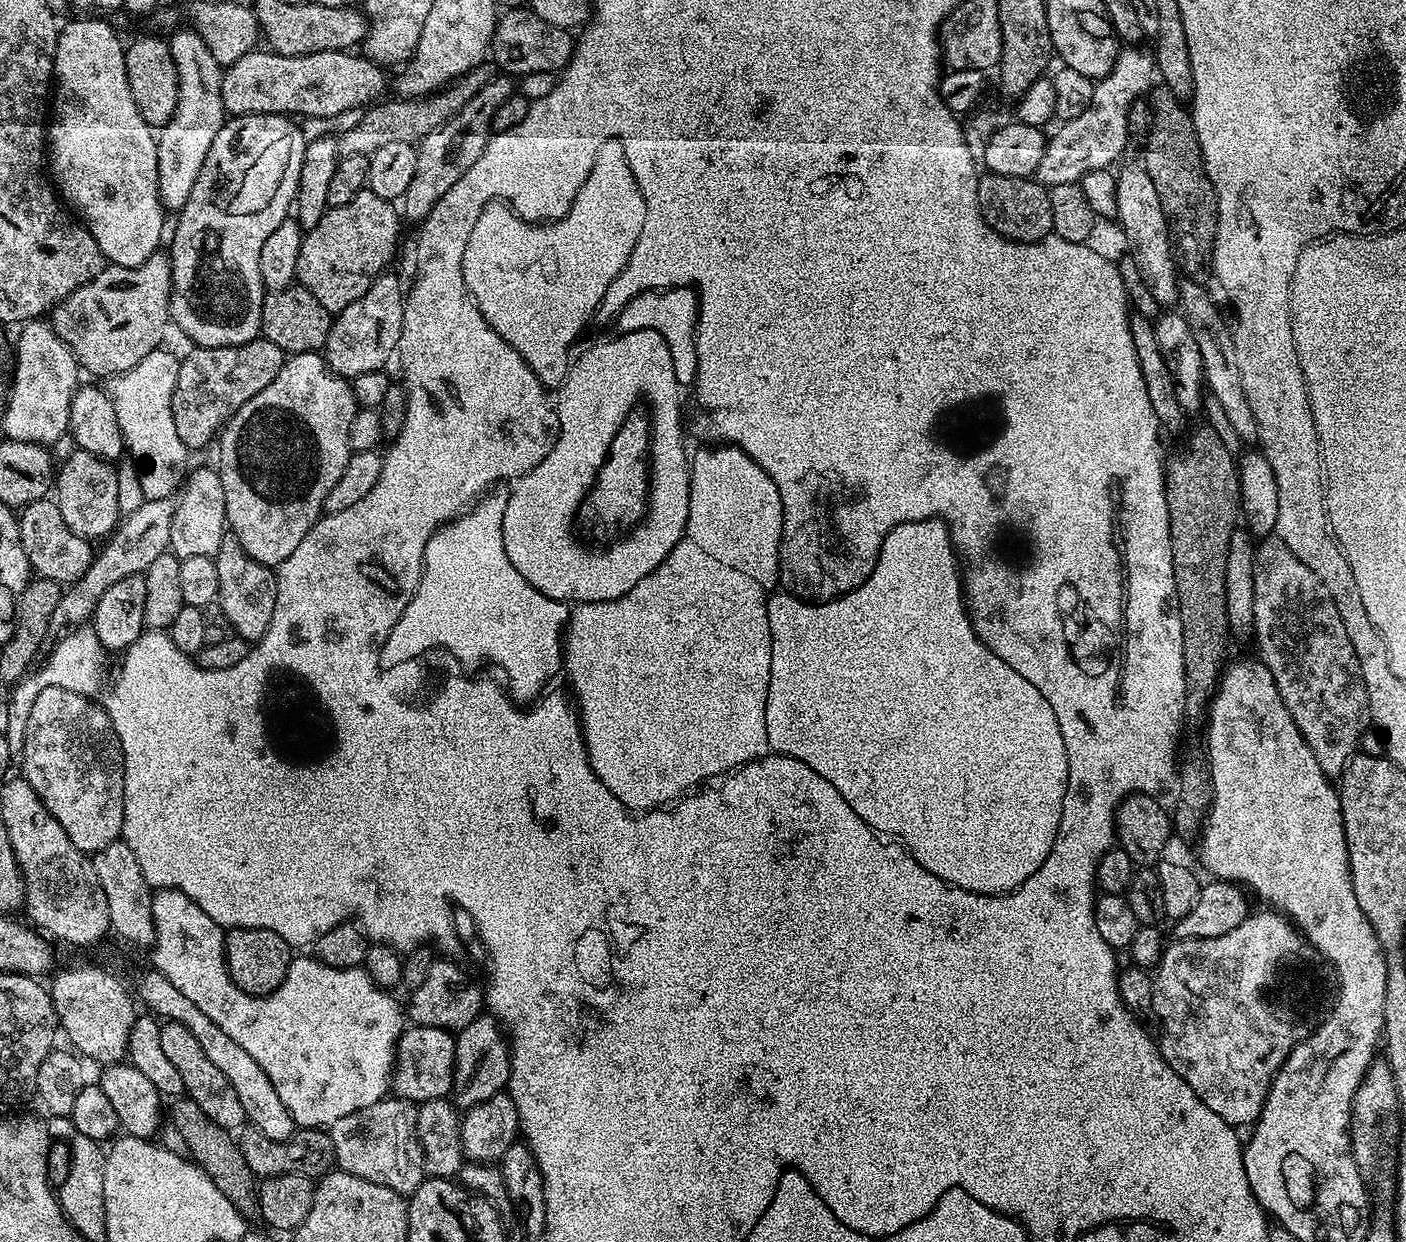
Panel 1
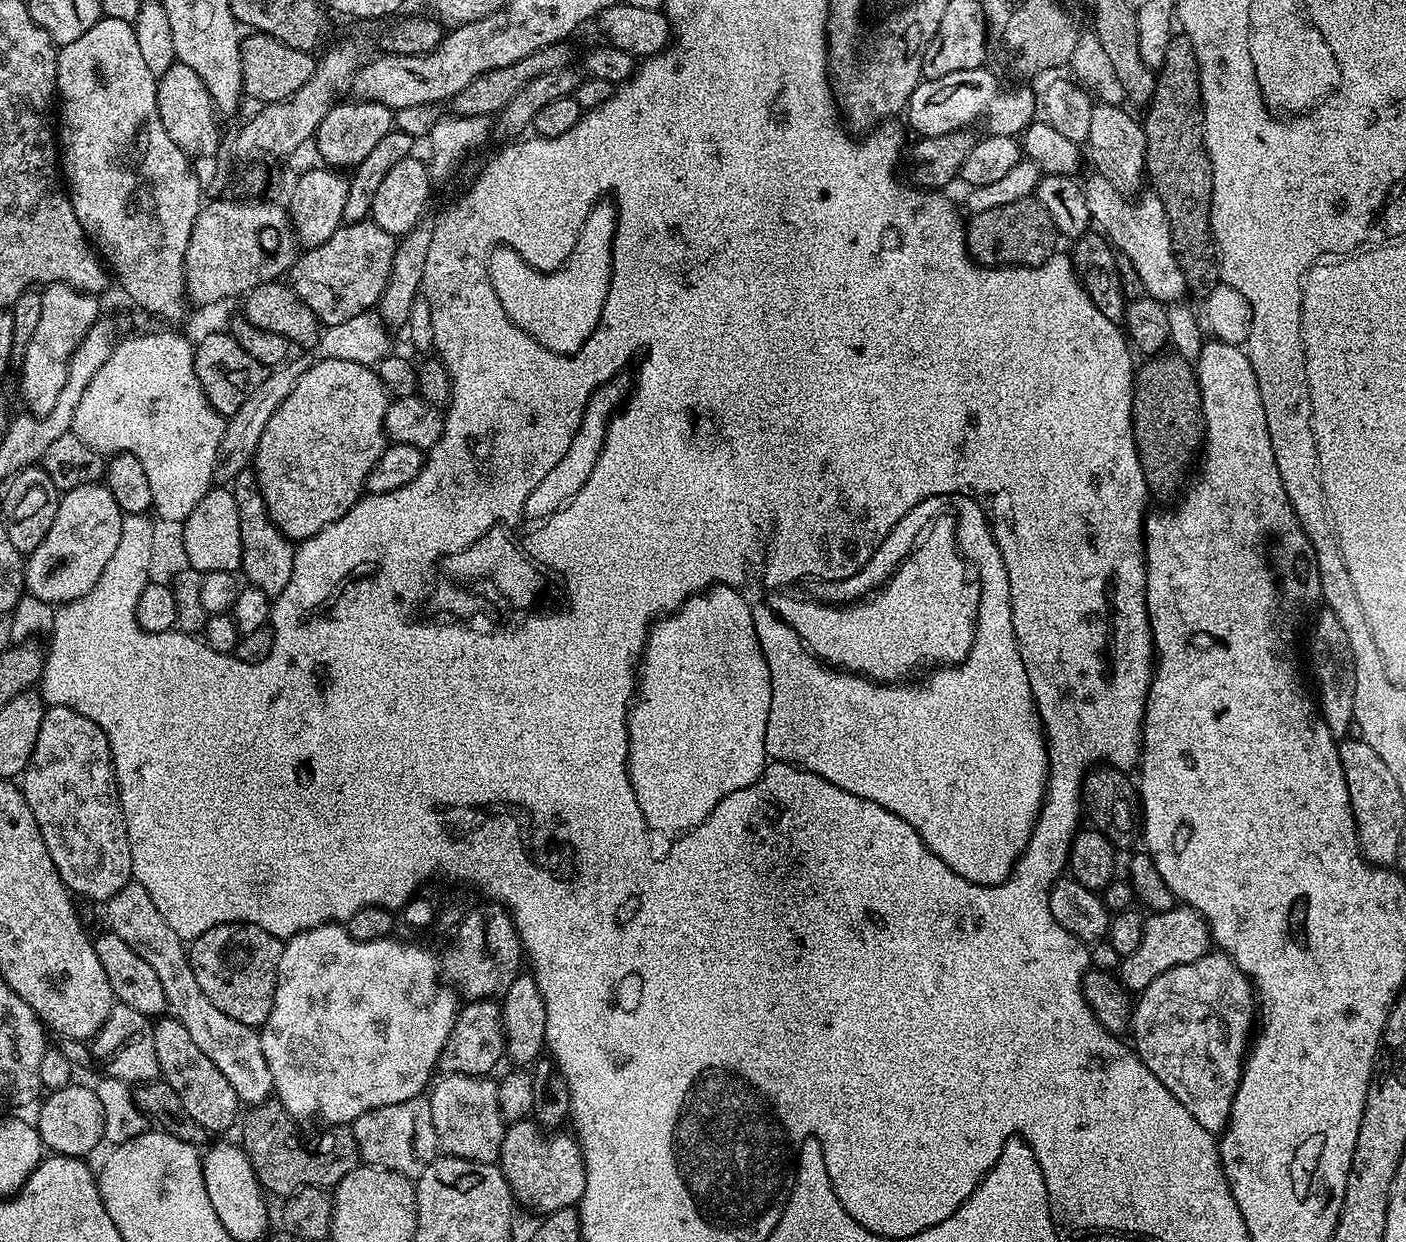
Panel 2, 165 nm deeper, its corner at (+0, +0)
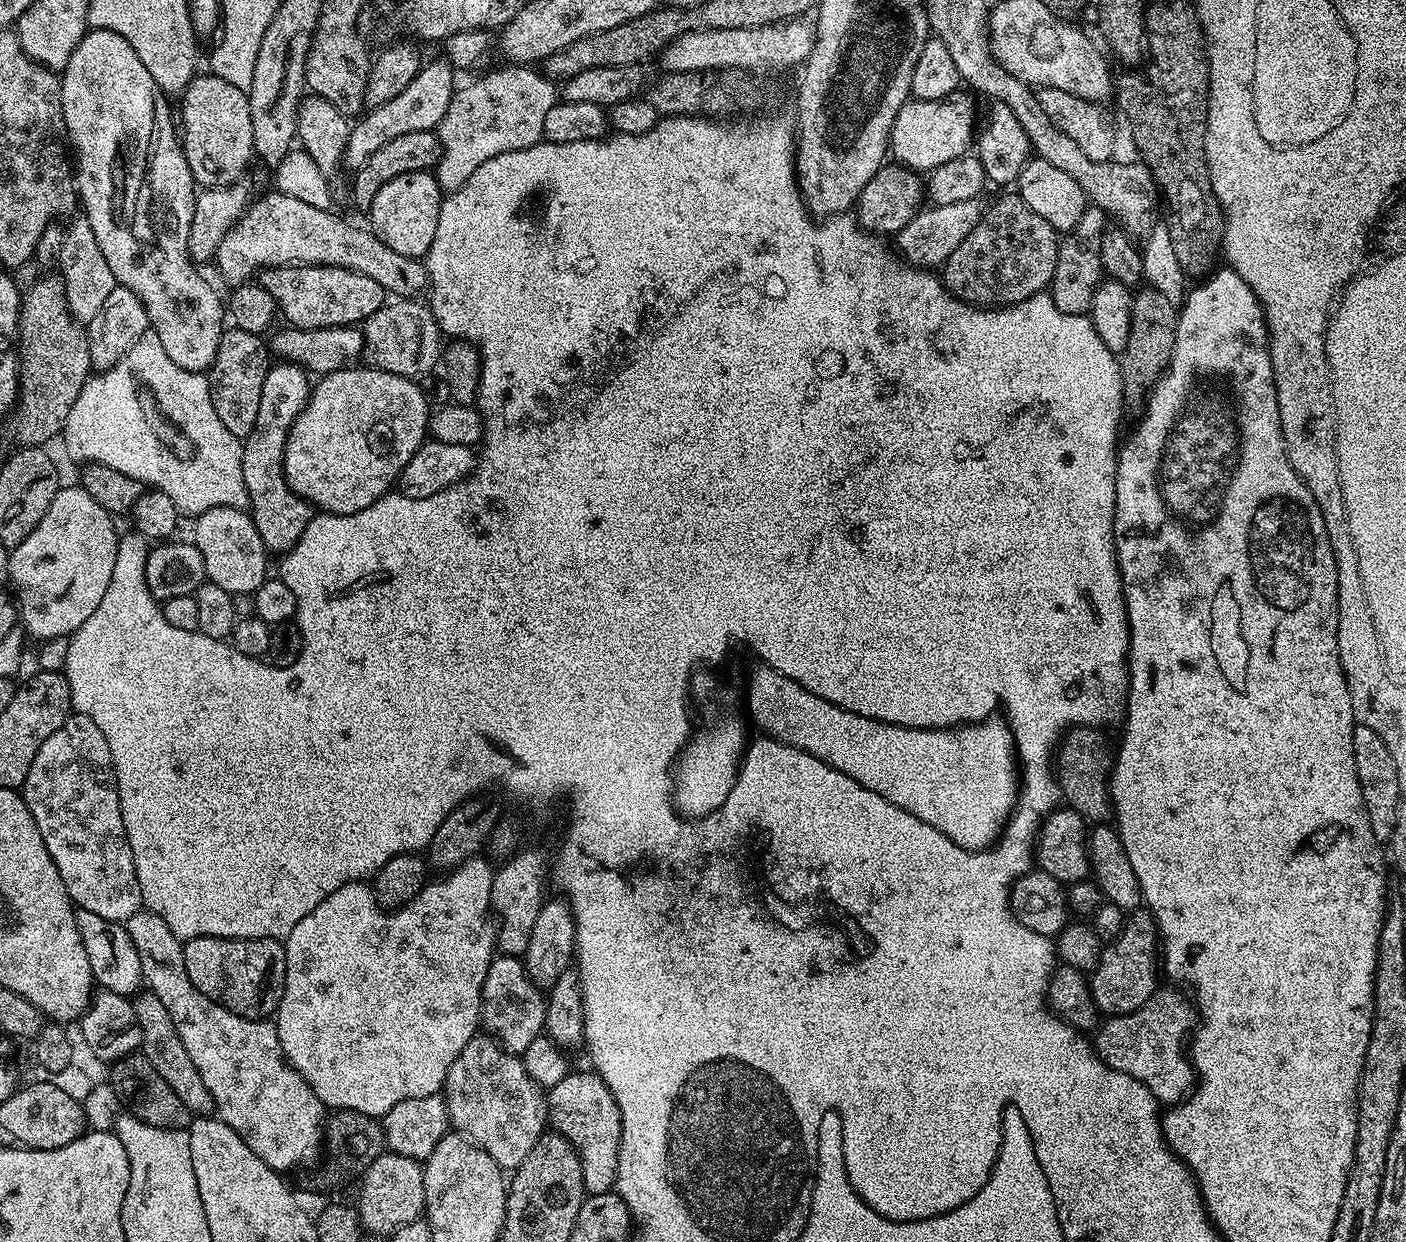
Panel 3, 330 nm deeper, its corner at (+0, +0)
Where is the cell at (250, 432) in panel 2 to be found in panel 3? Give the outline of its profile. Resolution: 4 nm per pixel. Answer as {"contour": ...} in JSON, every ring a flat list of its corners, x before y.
{"contour":[[400,298,378,309,363,321,363,355,368,356,367,363,373,368,381,368,390,374,421,378,442,360,442,333,432,317,431,307,427,303,416,304,415,299]]}

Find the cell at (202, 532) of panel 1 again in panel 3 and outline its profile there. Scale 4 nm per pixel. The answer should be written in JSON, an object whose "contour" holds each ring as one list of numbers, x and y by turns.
{"contour":[[214,506,195,517,194,545,202,556,207,583,222,586,227,592,256,593,269,575,270,553,265,548,251,515,243,508]]}

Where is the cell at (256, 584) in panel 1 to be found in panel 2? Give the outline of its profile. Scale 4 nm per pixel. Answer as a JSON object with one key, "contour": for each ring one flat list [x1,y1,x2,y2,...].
{"contour":[[245,470,233,477,230,481,230,491,234,494,234,502,238,506,238,530,242,534,240,572,243,579,249,585,264,591,269,598,280,596,290,583,290,574,294,574,296,548,293,541,287,540,278,530,278,526,274,526,264,505,255,472]]}

